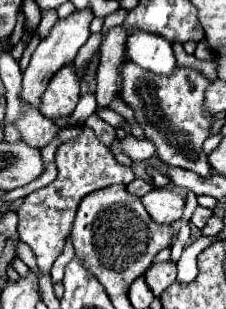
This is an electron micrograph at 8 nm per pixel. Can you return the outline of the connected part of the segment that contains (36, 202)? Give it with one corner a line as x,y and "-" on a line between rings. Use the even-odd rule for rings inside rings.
84,126
80,136
64,142
56,150
56,166
58,166
58,176
52,184
28,194
18,208
18,234
20,240
26,242
42,272
50,272
54,260
60,256
64,250
64,244
72,232
72,222
78,210
80,200
100,188
106,188
110,184
128,184
134,180
134,172
130,166
120,164
108,146
104,146
92,128

